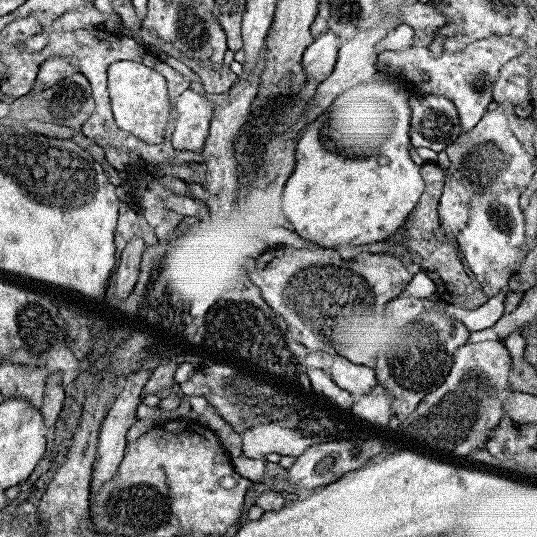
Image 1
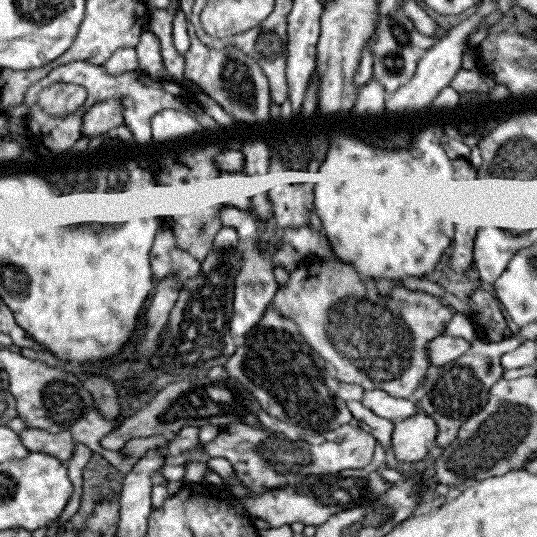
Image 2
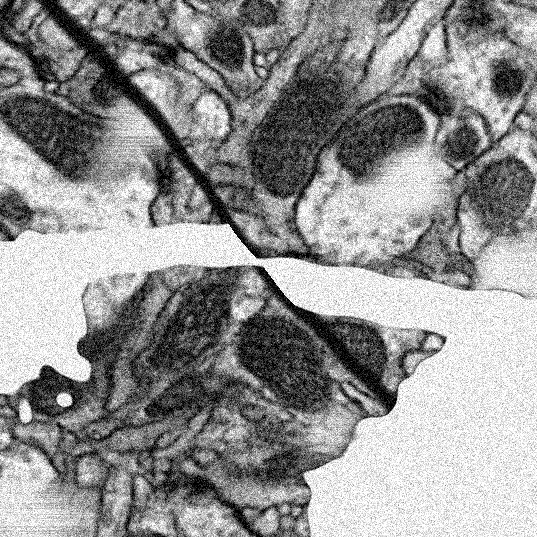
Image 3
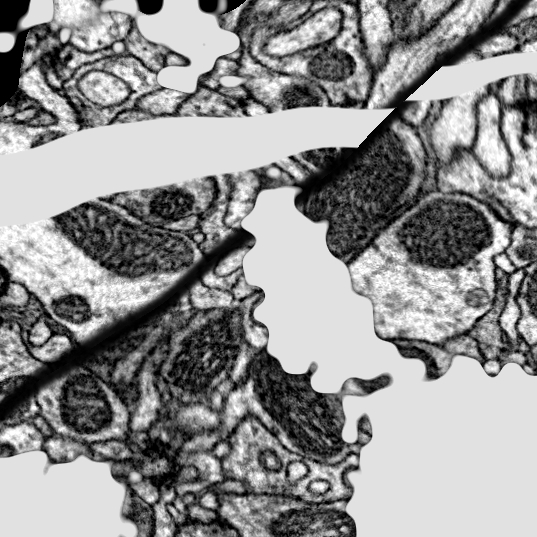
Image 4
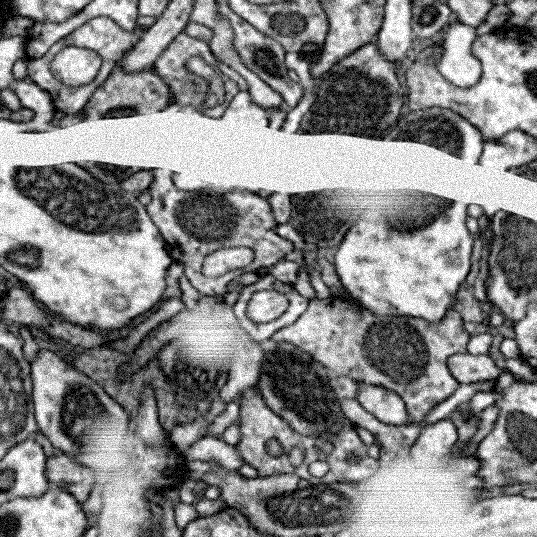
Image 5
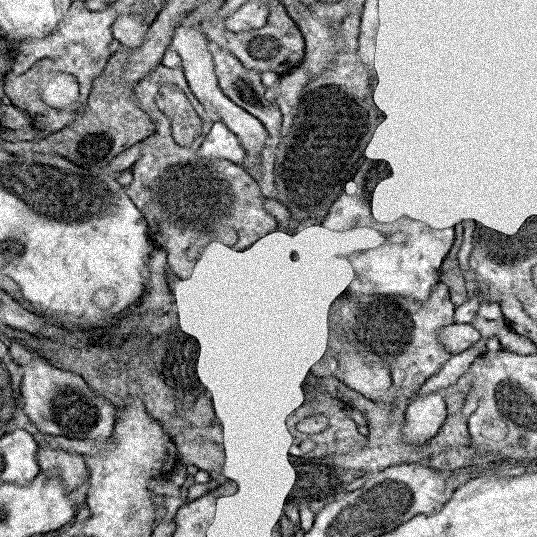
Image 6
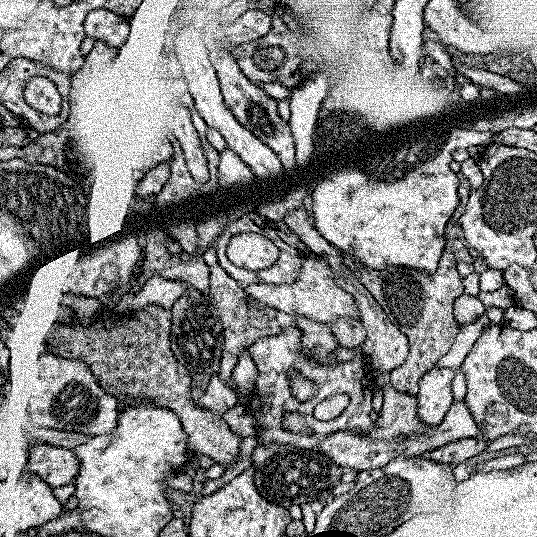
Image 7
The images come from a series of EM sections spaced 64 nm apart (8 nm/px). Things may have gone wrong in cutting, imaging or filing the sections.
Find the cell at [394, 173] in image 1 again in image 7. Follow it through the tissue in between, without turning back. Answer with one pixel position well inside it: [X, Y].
[386, 205]

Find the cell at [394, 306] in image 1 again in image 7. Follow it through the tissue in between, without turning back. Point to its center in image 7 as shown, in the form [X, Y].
[467, 309]

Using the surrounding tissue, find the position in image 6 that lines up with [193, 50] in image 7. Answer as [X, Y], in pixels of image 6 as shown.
[193, 41]

